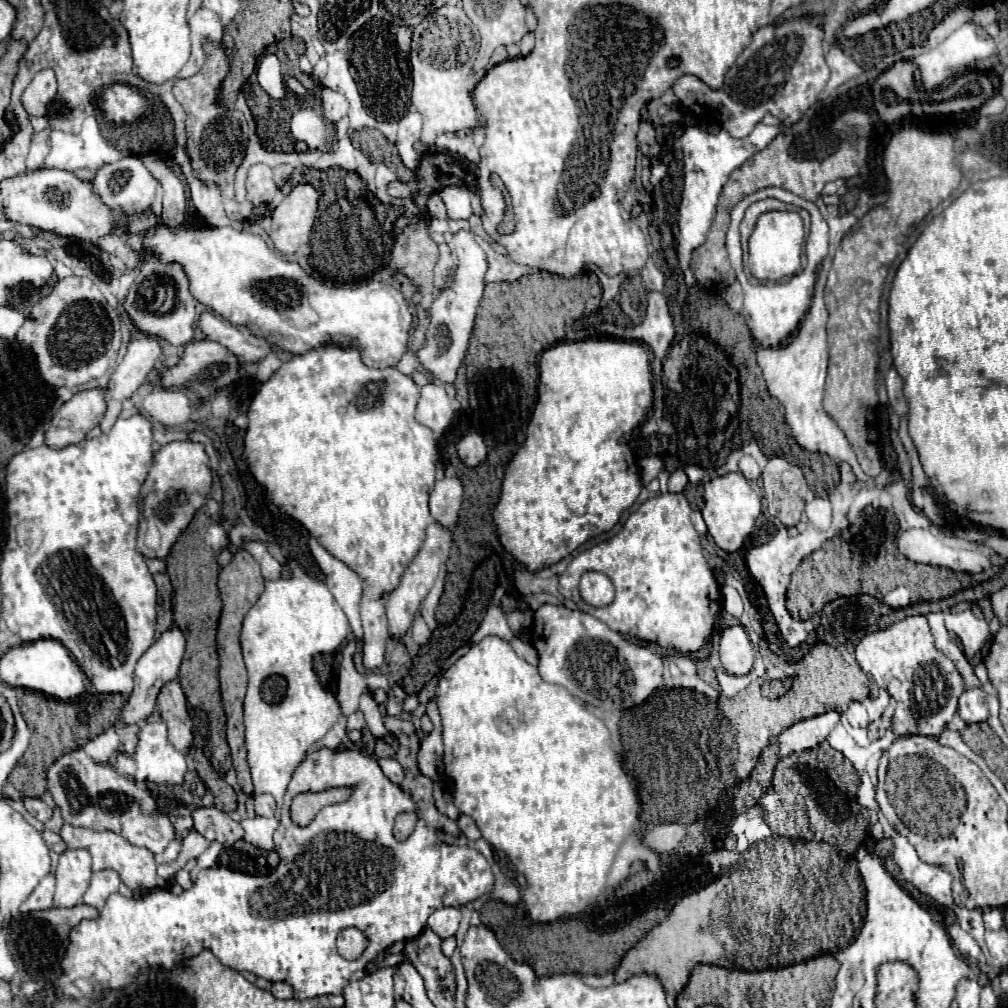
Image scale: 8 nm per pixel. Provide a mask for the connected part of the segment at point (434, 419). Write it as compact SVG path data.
M428 382L420 390L420 400L416 406L416 420L428 426L432 432L444 432L454 416L450 396L442 384Z

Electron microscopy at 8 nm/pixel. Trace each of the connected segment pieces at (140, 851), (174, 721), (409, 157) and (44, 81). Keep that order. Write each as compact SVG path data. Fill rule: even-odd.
M64 824L60 830L60 836L64 838L68 848L84 848L92 856L92 868L94 870L116 870L122 878L122 882L132 890L132 892L146 892L154 890L158 886L158 876L156 876L156 862L154 854L146 848L132 846L126 838L114 834L114 832L94 832L90 828L76 828L70 824Z
M176 680L168 682L158 694L158 712L162 720L168 724L168 740L180 752L188 752L192 748L192 720L186 710L186 698Z
M410 112L400 120L396 148L400 152L402 162L410 170L416 170L420 164L420 158L422 158L422 154L416 152L416 144L420 140L420 130L422 130L422 116L418 112Z
M42 70L34 76L32 84L22 96L22 104L32 116L48 116L56 96L56 78L52 70Z

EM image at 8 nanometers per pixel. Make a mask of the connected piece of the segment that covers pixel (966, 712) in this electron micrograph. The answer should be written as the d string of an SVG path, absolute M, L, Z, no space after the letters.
M968 688L958 700L958 716L966 722L984 722L988 718L986 694L982 688Z

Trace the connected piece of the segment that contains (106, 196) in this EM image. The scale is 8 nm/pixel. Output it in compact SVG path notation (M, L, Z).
M124 158L120 162L106 164L92 180L94 194L110 208L110 212L118 214L140 214L150 210L156 196L158 180L148 172L148 168L138 158Z

